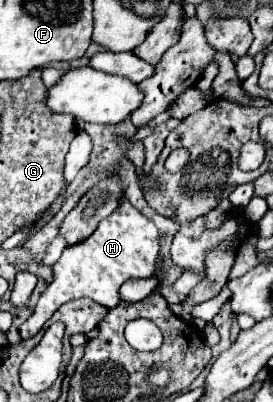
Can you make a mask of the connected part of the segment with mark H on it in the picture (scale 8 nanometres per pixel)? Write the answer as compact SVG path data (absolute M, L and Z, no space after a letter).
M122 199L120 207L110 217L102 219L86 241L64 249L62 257L54 263L54 281L44 289L26 323L20 325L22 339L36 335L36 331L40 331L52 317L52 313L68 301L90 297L96 303L120 303L118 289L122 283L128 279L154 275L158 247L160 239L154 223L136 211L126 199Z

